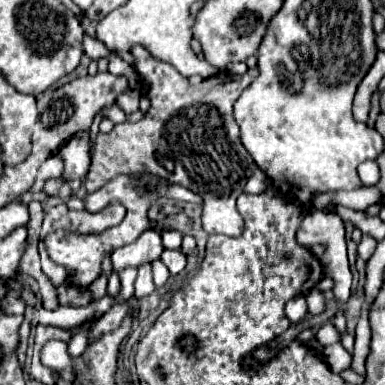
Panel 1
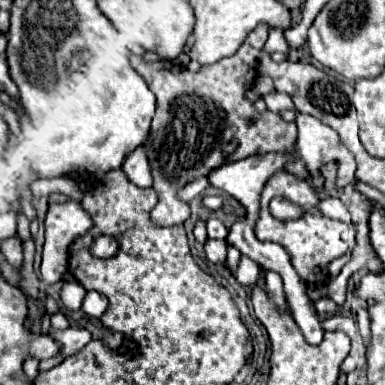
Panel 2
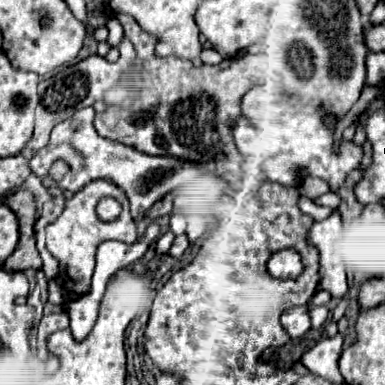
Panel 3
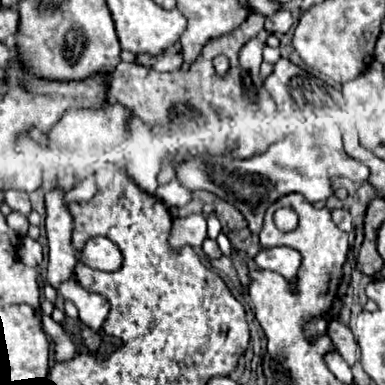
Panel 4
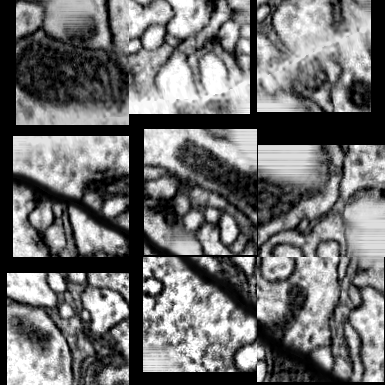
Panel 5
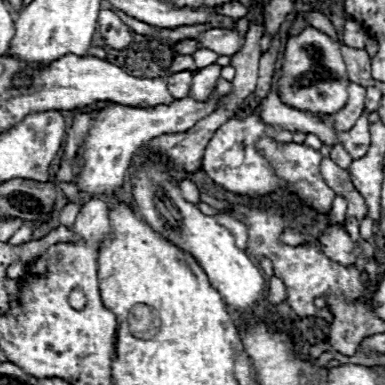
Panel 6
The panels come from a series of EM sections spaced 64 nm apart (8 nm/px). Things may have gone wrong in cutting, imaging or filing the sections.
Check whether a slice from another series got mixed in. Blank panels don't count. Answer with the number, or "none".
6

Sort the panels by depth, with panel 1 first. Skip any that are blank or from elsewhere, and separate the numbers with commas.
1, 2, 3, 4, 5

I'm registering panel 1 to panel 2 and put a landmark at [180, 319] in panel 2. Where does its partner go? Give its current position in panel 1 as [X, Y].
[210, 327]

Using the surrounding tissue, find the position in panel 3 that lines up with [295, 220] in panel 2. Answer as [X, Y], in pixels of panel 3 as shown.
[96, 219]

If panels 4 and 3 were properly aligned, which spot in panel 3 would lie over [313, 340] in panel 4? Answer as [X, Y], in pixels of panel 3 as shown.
[79, 332]

